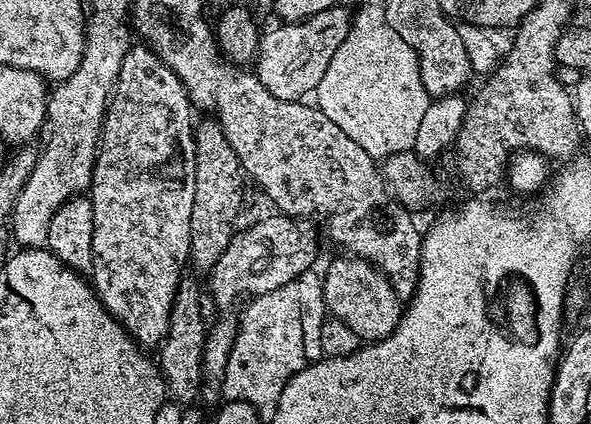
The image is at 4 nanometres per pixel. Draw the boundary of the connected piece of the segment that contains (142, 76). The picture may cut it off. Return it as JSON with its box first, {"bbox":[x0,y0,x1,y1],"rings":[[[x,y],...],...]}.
{"bbox":[88,45,196,348],"rings":[[[131,45],[124,64],[120,64],[118,79],[106,106],[88,197],[94,221],[94,292],[106,311],[143,348],[161,347],[166,338],[178,283],[184,277],[182,265],[190,262],[192,200],[196,200],[196,144],[190,113],[190,97],[176,72],[149,46]]]}

